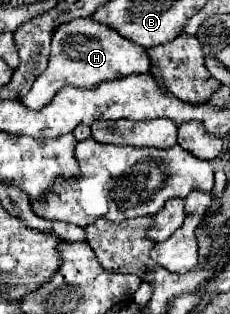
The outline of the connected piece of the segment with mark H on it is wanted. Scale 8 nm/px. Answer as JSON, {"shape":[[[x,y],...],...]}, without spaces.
{"shape":[[[90,17],[80,21],[70,21],[68,25],[60,25],[52,35],[52,51],[46,71],[34,81],[30,93],[22,97],[22,103],[28,109],[42,109],[46,107],[58,89],[72,85],[72,87],[92,87],[102,81],[120,79],[132,73],[148,73],[150,61],[144,47],[128,41],[114,29],[92,21]]]}

